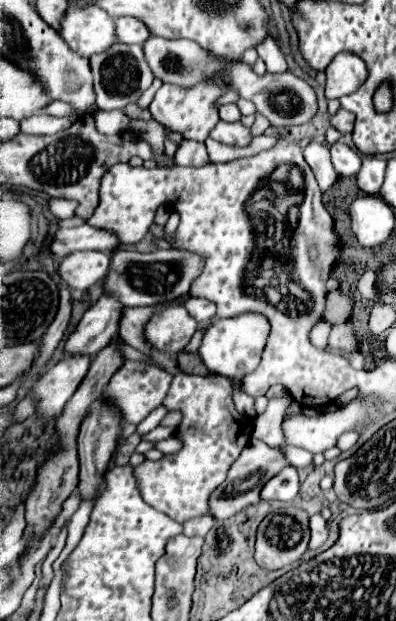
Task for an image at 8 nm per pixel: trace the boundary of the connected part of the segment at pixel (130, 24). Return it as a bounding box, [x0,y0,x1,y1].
[114,17,152,45]

